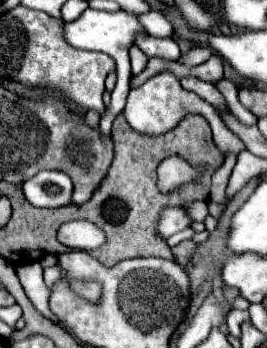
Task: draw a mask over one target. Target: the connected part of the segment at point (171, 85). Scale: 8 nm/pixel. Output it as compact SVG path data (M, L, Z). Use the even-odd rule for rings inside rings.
M162 72L154 78L150 78L148 82L144 82L140 88L130 90L124 114L128 114L128 122L130 122L132 128L136 128L140 132L146 132L146 134L164 134L168 130L172 130L178 124L178 120L182 120L182 116L202 114L210 122L212 134L218 140L218 148L222 152L240 152L244 148L240 138L226 128L226 124L222 122L220 116L216 116L216 112L210 108L210 104L204 104L204 100L200 100L196 94L186 92L180 86L180 80L176 76L172 76L170 72Z

